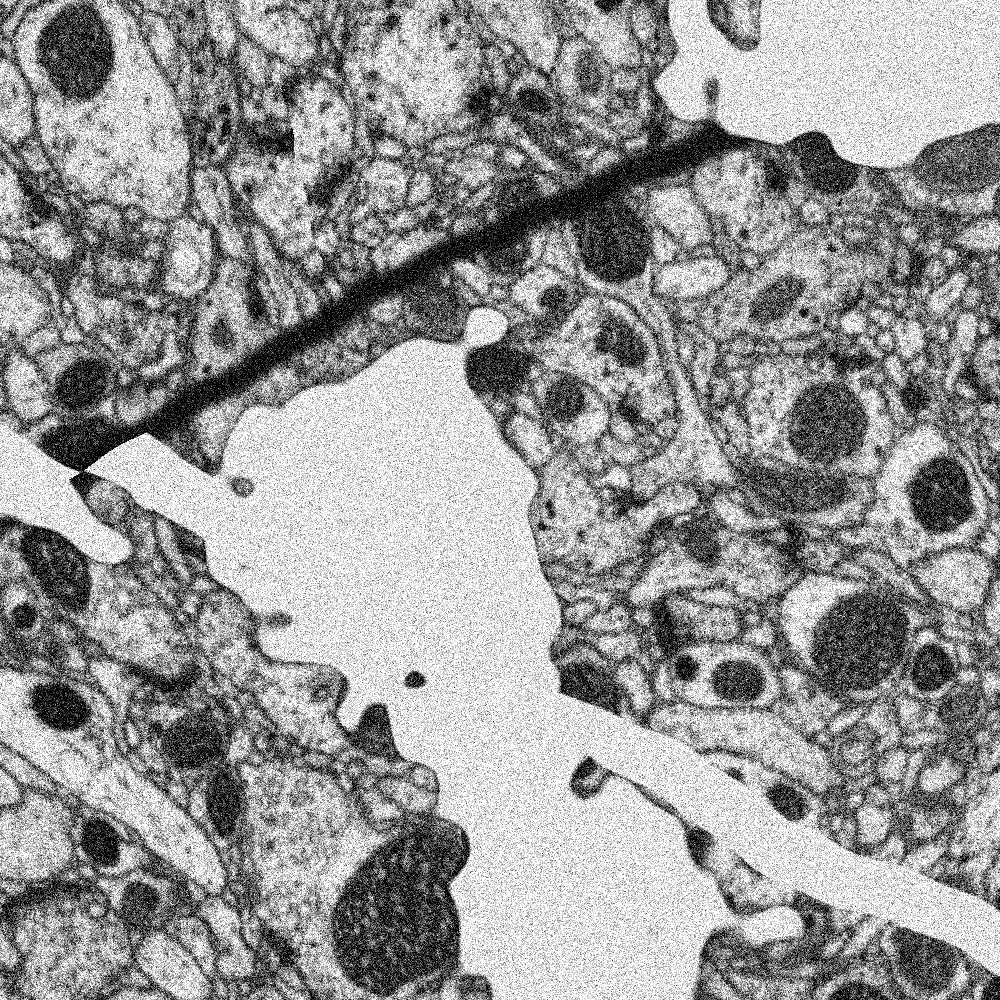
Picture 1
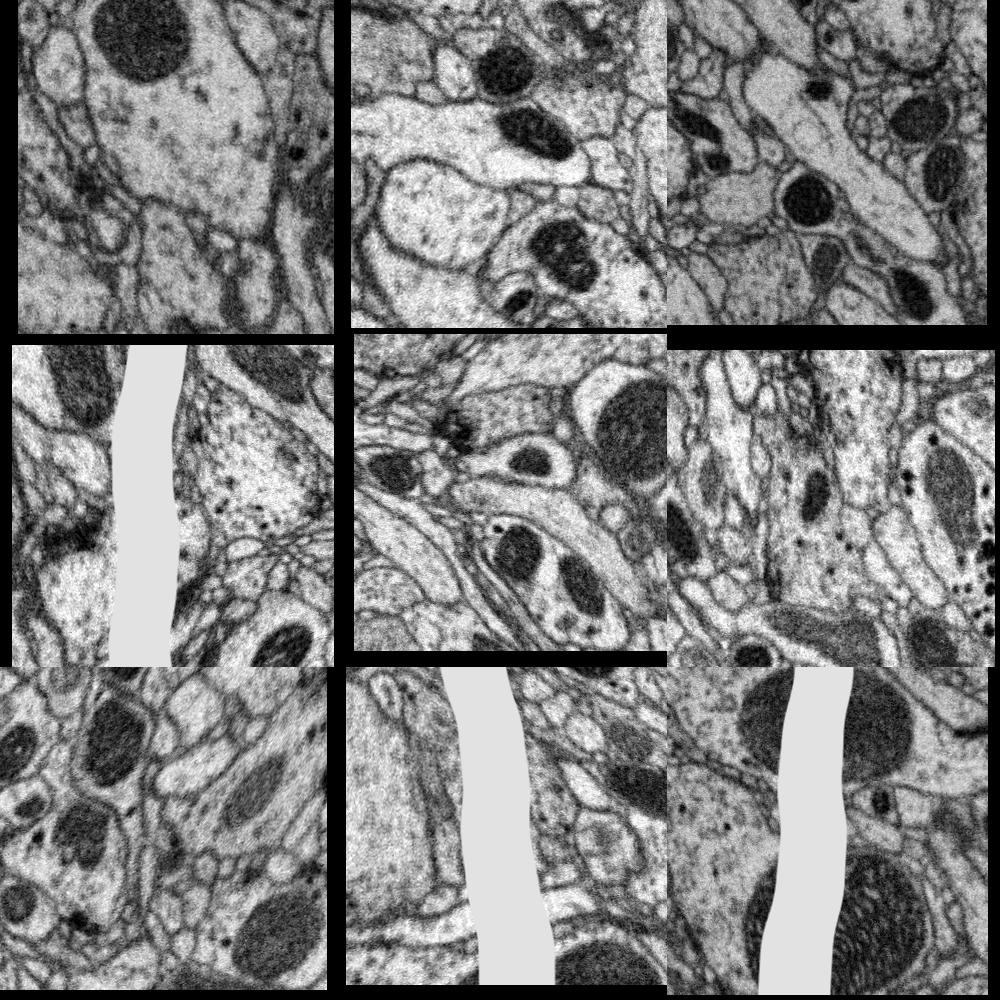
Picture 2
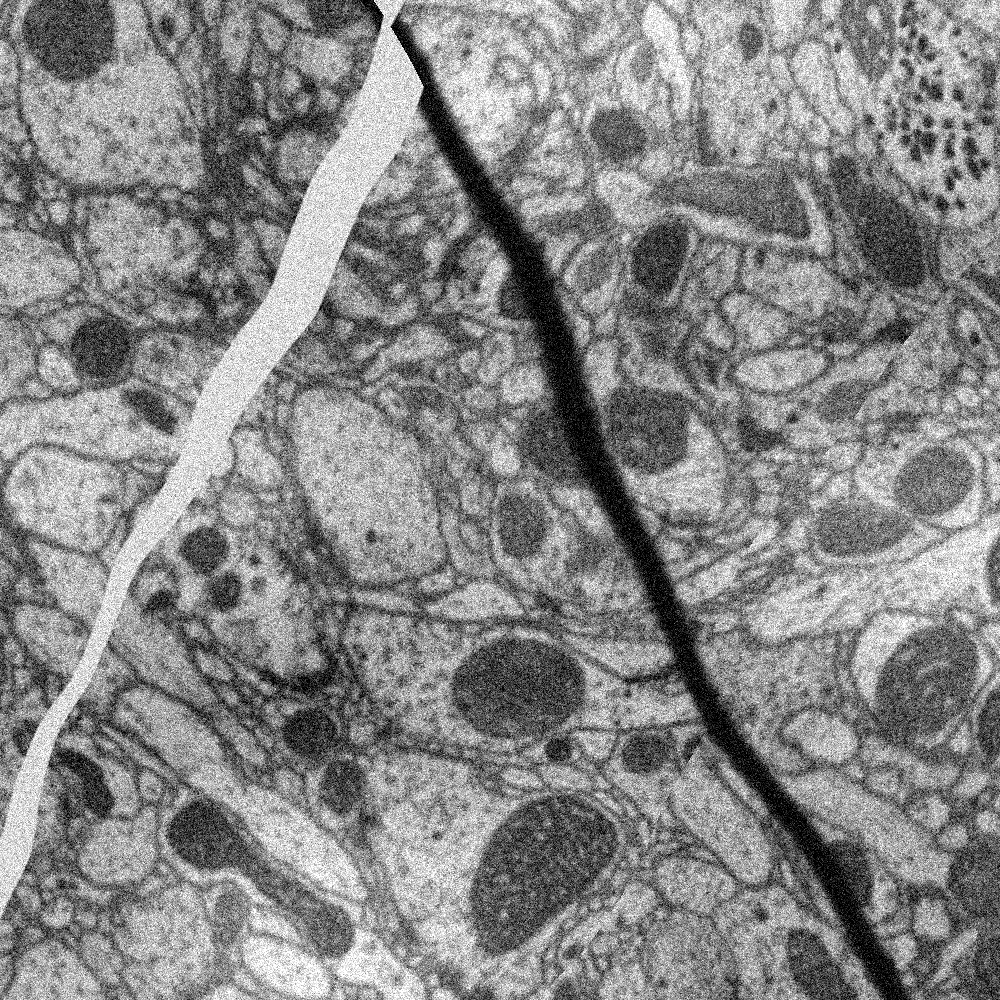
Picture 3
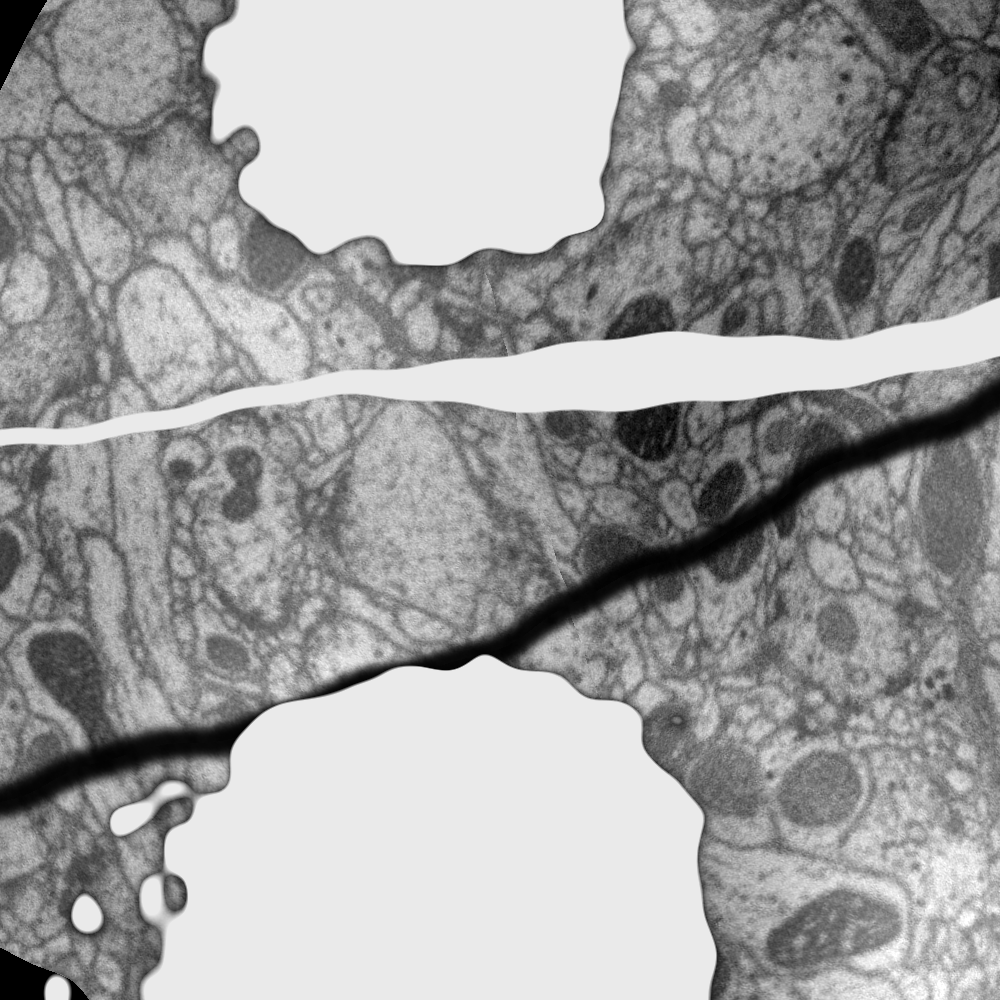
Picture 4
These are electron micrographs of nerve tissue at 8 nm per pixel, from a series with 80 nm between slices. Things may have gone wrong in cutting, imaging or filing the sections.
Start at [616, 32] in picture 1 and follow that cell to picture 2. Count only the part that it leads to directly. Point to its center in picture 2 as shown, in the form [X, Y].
[730, 430]

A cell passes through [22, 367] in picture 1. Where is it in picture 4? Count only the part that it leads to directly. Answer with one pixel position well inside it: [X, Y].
[224, 239]

